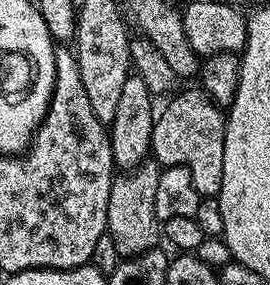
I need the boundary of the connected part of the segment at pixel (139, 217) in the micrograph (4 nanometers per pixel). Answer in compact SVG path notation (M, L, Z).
M148 160L126 171L125 176L116 176L111 180L107 233L116 242L120 256L140 254L160 245L161 223L157 216L157 180L160 169L158 162Z

